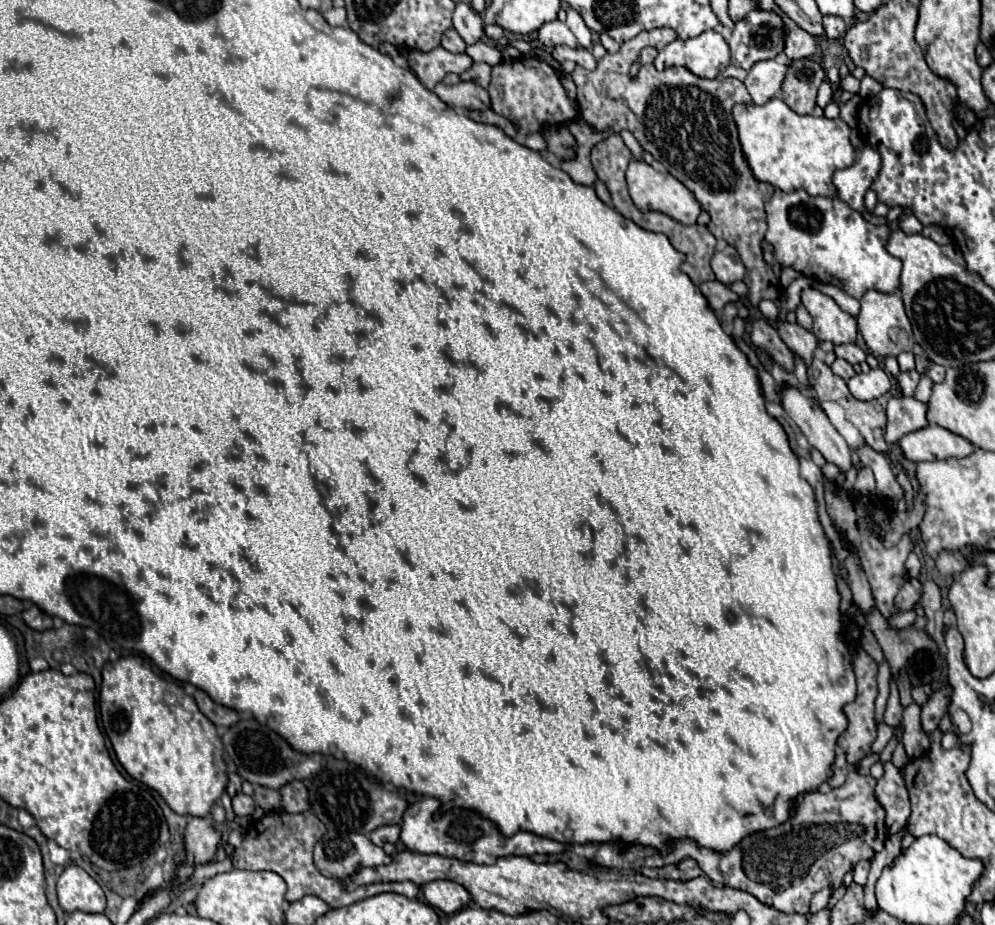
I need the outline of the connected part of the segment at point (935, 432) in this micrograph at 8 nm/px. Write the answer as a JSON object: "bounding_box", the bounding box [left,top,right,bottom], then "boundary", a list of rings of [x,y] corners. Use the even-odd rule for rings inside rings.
{"bounding_box":[900,424,974,462],"boundary":[[[930,424],[928,428],[920,428],[904,436],[900,440],[900,448],[904,456],[912,462],[964,458],[974,452],[974,446],[968,440],[936,424]]]}

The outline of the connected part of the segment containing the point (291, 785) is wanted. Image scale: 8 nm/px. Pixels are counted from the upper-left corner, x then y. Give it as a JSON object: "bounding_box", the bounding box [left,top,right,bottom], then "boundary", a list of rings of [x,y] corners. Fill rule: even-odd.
{"bounding_box":[280,780,308,812],"boundary":[[[292,780],[280,788],[282,810],[284,812],[304,812],[308,810],[308,792],[300,780]]]}

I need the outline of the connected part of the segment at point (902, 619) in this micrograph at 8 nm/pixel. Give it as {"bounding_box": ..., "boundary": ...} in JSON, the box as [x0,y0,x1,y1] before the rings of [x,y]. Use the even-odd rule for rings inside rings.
{"bounding_box":[888,611,916,628],"boundary":[[[900,611],[894,614],[892,618],[888,619],[888,623],[892,628],[905,628],[911,625],[916,618],[916,613],[912,611]]]}

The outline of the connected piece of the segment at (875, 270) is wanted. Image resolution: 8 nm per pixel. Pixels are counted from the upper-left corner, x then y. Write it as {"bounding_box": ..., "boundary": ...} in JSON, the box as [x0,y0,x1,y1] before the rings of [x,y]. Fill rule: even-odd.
{"bounding_box":[766,190,902,300],"boundary":[[[776,190],[766,202],[766,214],[766,242],[772,244],[774,260],[782,268],[790,266],[812,280],[830,280],[856,300],[860,300],[870,288],[884,294],[898,290],[902,262],[890,256],[884,248],[890,228],[866,222],[860,212],[852,210],[840,198],[812,198],[804,190]]]}

